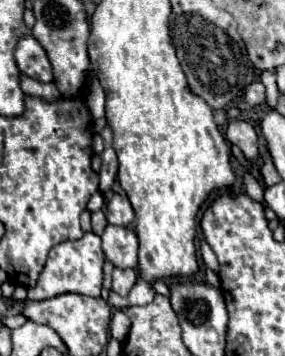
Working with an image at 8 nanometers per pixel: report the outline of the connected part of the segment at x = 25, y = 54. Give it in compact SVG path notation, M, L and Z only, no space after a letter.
M24 36L18 46L16 46L16 64L20 68L20 72L28 78L40 80L40 82L52 82L54 80L54 72L52 72L52 64L44 52L44 48L32 38L32 36Z

